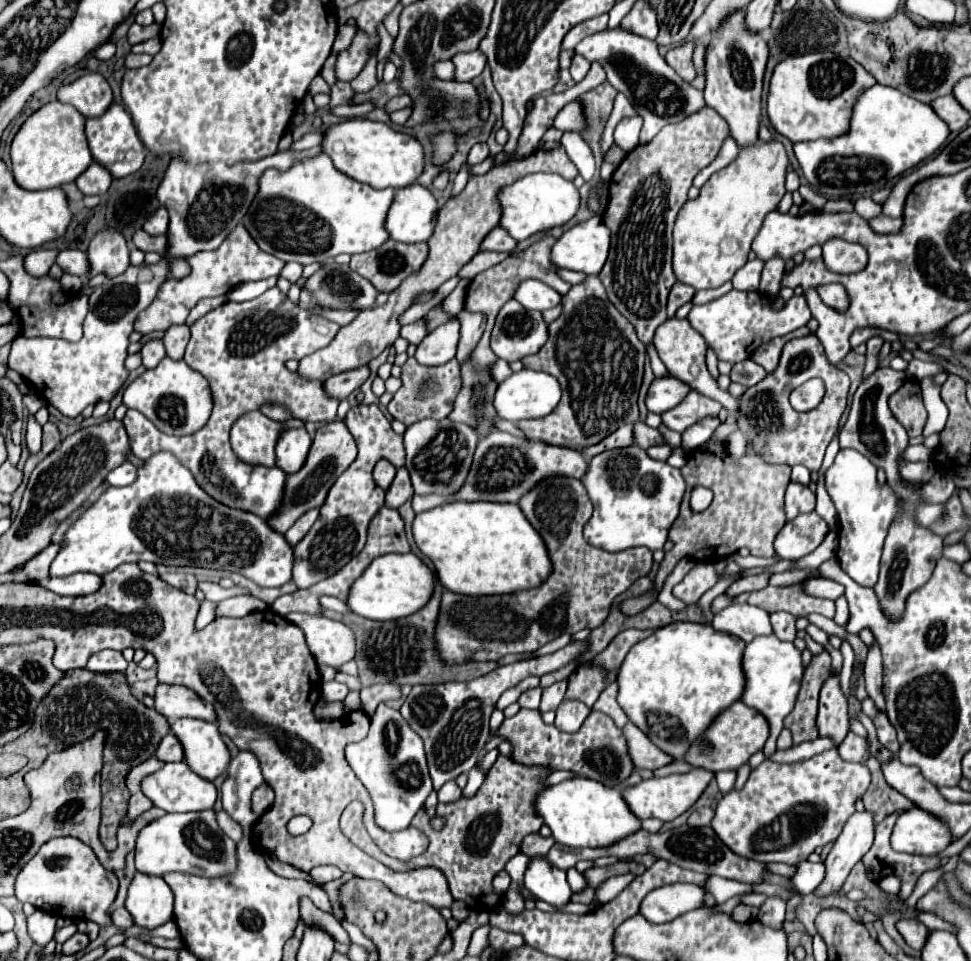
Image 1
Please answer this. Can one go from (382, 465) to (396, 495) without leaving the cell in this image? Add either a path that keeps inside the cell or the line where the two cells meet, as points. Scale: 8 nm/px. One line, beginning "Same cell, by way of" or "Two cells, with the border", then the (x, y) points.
Two cells, with the border (385, 490), (388, 490), (389, 486), (392, 484), (392, 481), (396, 476), (397, 466)

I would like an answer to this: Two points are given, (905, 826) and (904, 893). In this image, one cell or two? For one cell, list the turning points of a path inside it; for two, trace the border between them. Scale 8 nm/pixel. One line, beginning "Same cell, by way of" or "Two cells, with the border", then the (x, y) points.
Two cells, with the border (905, 810), (905, 813), (898, 817), (896, 824), (893, 826), (890, 837), (892, 849), (900, 853), (938, 856)

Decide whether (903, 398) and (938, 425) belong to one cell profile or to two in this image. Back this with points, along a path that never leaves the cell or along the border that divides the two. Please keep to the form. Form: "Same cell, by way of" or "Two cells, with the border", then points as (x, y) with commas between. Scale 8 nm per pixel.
Two cells, with the border (919, 382), (919, 384), (921, 385), (923, 402), (928, 414), (927, 423), (924, 427), (922, 435)

